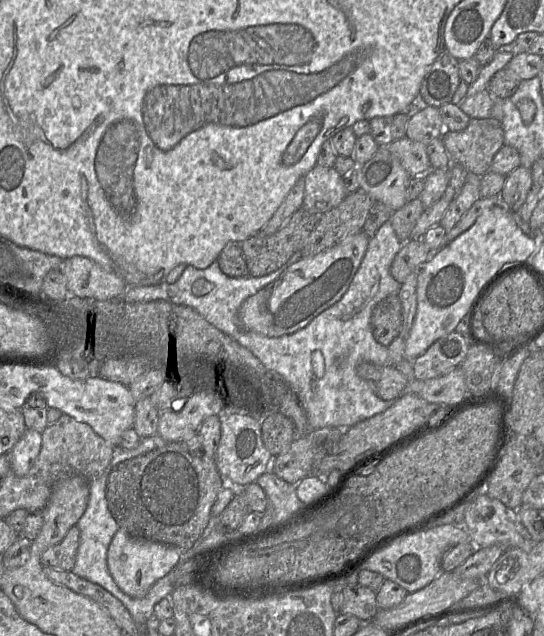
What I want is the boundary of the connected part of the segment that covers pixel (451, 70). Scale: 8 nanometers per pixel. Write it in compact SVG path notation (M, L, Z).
M445 48L423 78L419 100L423 105L435 107L449 103L460 81L459 60Z

